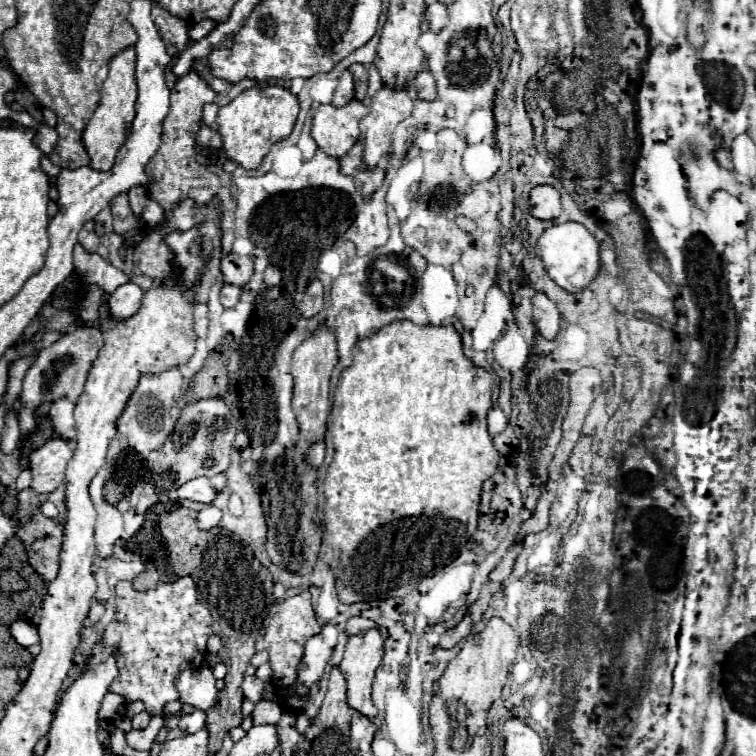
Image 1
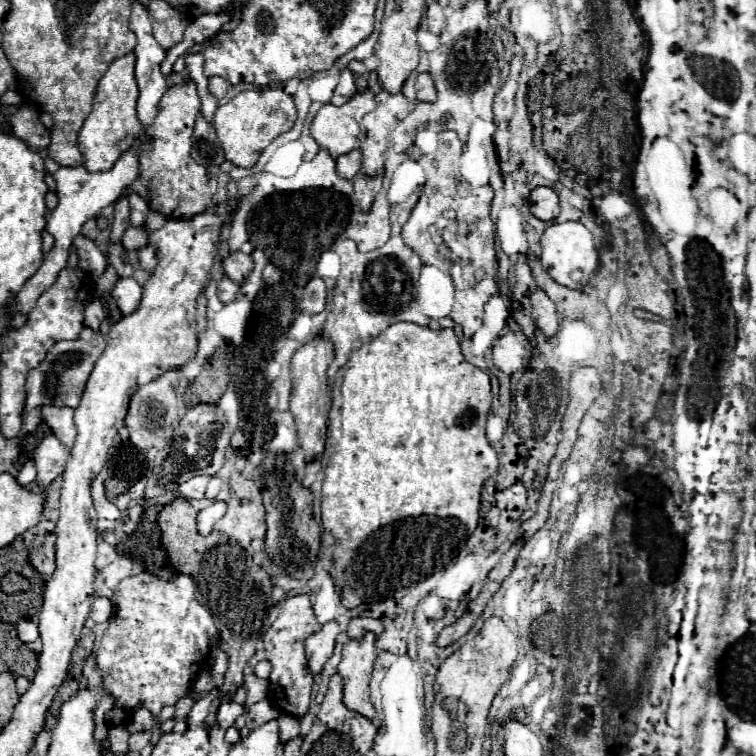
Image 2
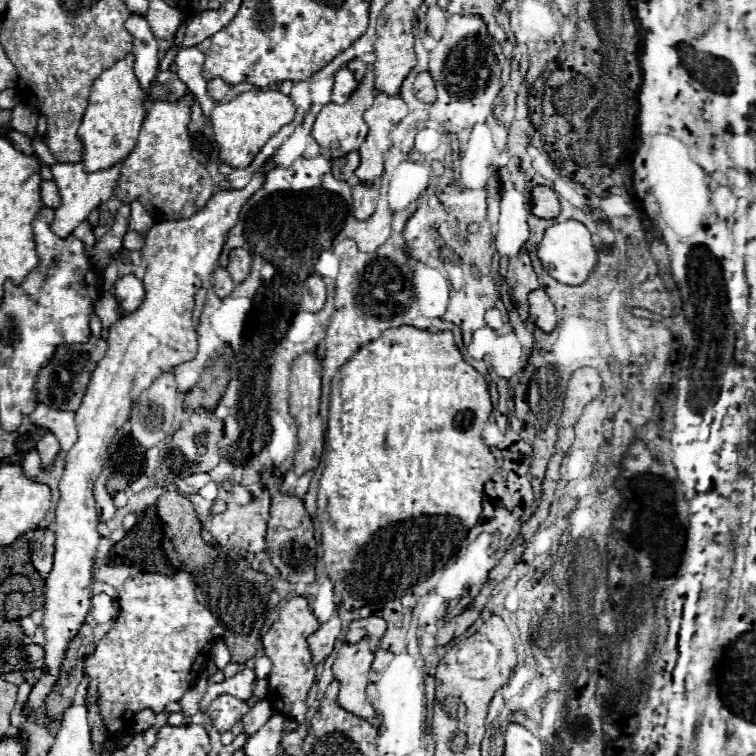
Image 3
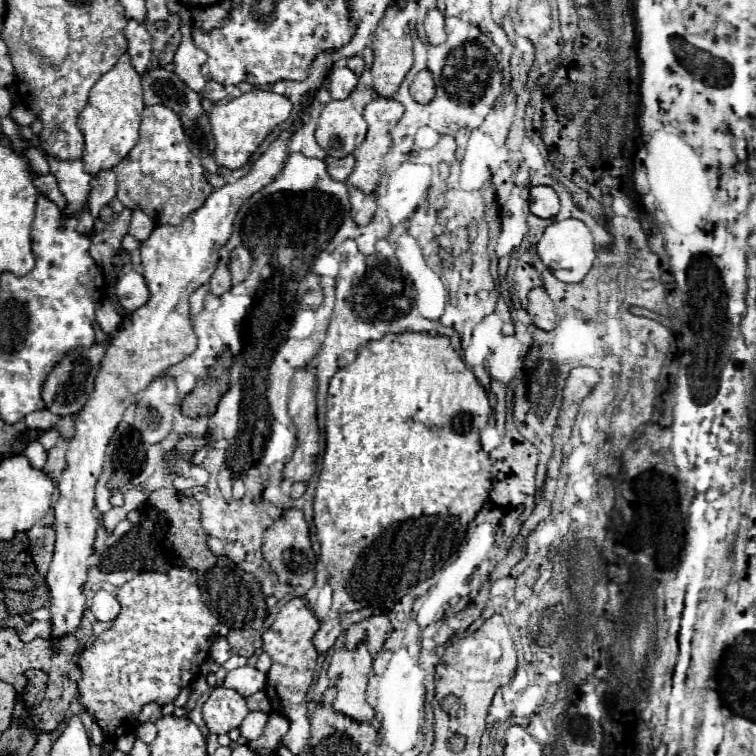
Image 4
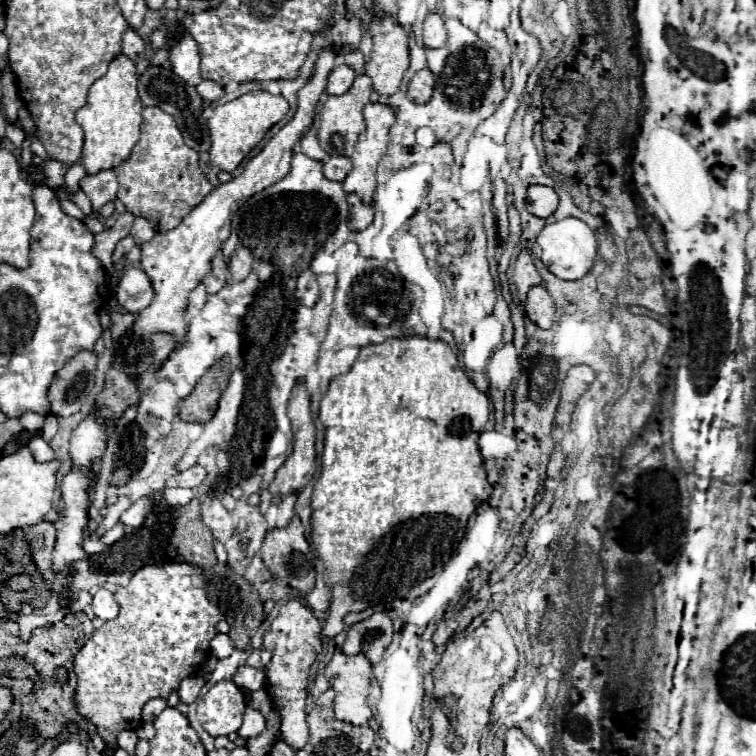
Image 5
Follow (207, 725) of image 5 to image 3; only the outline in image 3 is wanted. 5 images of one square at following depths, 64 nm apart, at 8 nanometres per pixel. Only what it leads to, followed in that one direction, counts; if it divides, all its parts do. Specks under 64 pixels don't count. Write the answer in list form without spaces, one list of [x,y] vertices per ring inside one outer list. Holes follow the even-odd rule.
[[[230,694],[216,696],[208,706],[208,716],[212,720],[212,726],[220,734],[230,730],[236,722],[240,722],[246,712],[248,712],[248,704]]]

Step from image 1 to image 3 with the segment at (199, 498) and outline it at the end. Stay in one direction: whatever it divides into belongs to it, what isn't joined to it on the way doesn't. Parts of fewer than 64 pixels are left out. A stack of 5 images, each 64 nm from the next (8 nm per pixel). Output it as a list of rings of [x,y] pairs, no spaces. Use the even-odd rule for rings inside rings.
[[[200,472],[200,474],[190,474],[188,478],[182,478],[178,482],[178,492],[184,494],[184,496],[190,496],[190,494],[196,494],[204,484],[210,482],[210,474],[206,472]]]

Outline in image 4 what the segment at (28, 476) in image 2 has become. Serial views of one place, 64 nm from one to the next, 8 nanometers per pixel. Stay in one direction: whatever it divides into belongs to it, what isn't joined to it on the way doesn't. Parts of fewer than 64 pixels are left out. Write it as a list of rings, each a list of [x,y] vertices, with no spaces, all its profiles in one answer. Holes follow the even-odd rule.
[[[36,440],[36,442],[30,442],[30,444],[28,444],[28,448],[24,450],[24,454],[30,458],[32,466],[36,466],[36,468],[42,468],[42,466],[46,464],[46,458],[48,458],[46,448],[44,448],[38,440]]]

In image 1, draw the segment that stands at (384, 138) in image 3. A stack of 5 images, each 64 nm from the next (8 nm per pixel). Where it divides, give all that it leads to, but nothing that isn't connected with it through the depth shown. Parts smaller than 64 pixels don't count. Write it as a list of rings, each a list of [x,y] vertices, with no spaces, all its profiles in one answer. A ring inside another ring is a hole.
[[[380,88],[374,98],[366,98],[372,106],[370,114],[360,120],[362,146],[364,146],[364,164],[366,168],[376,168],[380,158],[390,150],[390,136],[398,122],[412,114],[414,102],[406,90]]]

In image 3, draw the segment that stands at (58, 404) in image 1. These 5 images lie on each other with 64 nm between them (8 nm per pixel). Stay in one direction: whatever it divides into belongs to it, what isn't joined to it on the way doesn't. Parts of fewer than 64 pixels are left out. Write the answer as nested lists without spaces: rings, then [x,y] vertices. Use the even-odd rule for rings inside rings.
[[[38,404],[36,410],[30,414],[30,422],[36,426],[42,426],[42,428],[48,428],[52,434],[56,434],[62,450],[70,450],[76,442],[74,412],[52,410],[50,406]]]

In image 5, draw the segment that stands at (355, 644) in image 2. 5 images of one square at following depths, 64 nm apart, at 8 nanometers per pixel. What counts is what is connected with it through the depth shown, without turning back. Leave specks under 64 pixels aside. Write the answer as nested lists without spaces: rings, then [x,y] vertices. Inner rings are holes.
[[[336,652],[328,662],[324,676],[336,692],[336,718],[354,726],[366,726],[372,718],[372,710],[366,704],[372,664],[364,658],[364,654],[346,656],[342,652]]]

